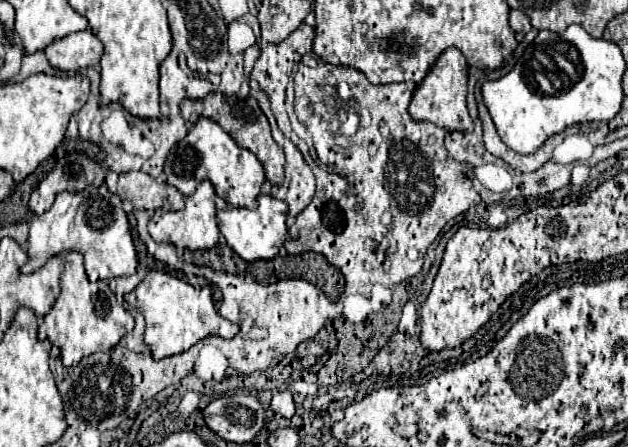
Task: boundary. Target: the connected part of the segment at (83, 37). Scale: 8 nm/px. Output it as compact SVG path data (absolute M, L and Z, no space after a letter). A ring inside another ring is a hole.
M87 28L81 32L73 32L65 38L53 40L45 48L45 54L51 66L59 70L81 70L99 64L103 54L103 44Z

